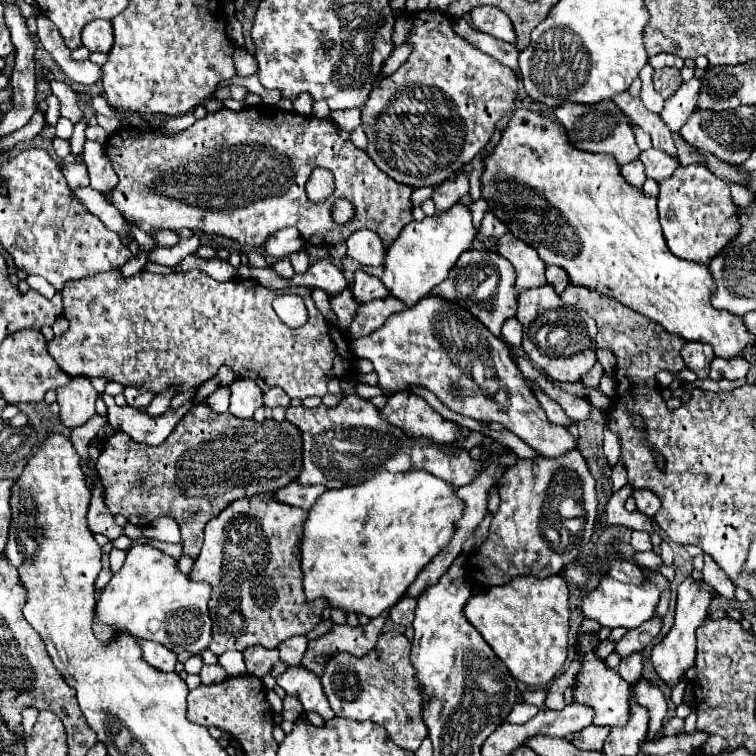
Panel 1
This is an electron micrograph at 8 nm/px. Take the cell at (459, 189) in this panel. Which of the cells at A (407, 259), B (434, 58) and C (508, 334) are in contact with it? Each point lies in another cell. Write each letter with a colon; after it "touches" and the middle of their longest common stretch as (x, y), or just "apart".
A: touches (448, 208)
B: touches (442, 182)
C: apart

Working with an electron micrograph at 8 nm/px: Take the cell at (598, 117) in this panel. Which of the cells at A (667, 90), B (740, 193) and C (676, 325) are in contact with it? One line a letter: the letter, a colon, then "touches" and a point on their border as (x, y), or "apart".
A: apart
B: apart
C: touches (585, 149)

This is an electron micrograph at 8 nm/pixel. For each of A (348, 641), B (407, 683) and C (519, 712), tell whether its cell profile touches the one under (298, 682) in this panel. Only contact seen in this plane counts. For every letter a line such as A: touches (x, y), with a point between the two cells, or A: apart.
A: touches (309, 671)
B: touches (326, 698)
C: apart

